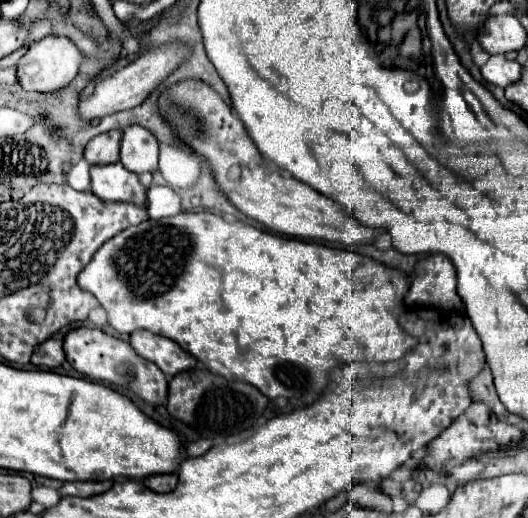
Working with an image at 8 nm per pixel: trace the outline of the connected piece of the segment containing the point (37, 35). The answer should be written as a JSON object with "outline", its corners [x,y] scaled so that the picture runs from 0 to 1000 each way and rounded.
{"outline":[[[74,39],[61,46],[55,69],[51,69],[51,81],[44,81],[44,93],[55,93],[63,81],[78,77],[81,69],[98,62],[98,48],[93,39]]]}

